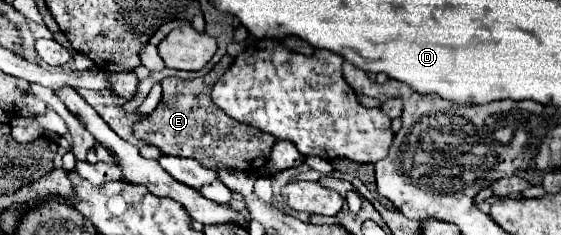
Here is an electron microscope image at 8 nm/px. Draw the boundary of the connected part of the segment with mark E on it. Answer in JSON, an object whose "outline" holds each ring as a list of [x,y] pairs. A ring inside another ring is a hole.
{"outline":[[[216,68],[206,76],[194,80],[164,78],[162,80],[164,94],[160,98],[158,108],[150,112],[144,120],[134,124],[134,136],[138,140],[144,140],[146,144],[158,146],[160,150],[164,150],[164,154],[190,156],[208,168],[226,166],[226,168],[248,170],[248,172],[260,170],[268,162],[276,138],[248,124],[236,122],[224,110],[214,106],[210,98],[212,84],[216,82],[214,74]]]}

